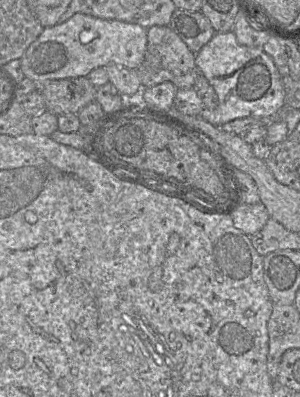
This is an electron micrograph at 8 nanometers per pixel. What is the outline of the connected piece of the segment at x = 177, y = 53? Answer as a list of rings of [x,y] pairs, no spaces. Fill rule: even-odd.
[[[168,26],[147,28],[147,47],[143,62],[135,69],[142,87],[152,87],[171,82],[178,89],[193,88],[198,75],[195,53]]]

